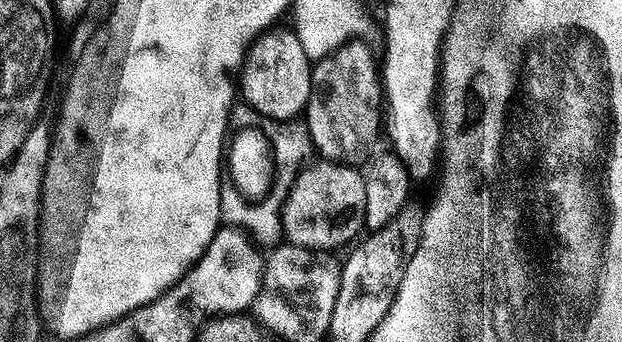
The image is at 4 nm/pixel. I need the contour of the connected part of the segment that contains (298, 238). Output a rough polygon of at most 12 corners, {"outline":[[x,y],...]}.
{"outline":[[312,160],[284,200],[282,236],[339,251],[364,228],[364,174]]}

